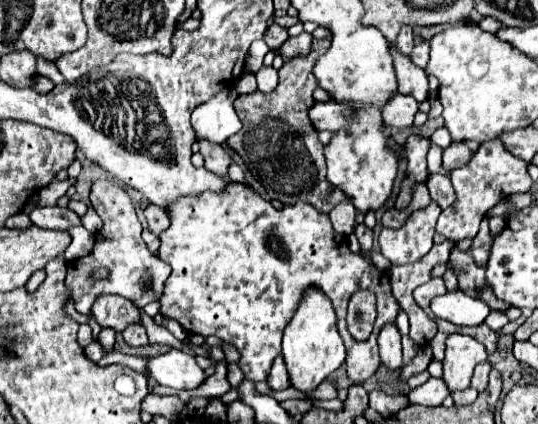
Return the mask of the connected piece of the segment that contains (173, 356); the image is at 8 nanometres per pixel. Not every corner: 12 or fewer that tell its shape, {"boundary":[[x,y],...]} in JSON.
{"boundary":[[177,348],[143,358],[147,376],[177,390],[205,380],[193,356]]}

